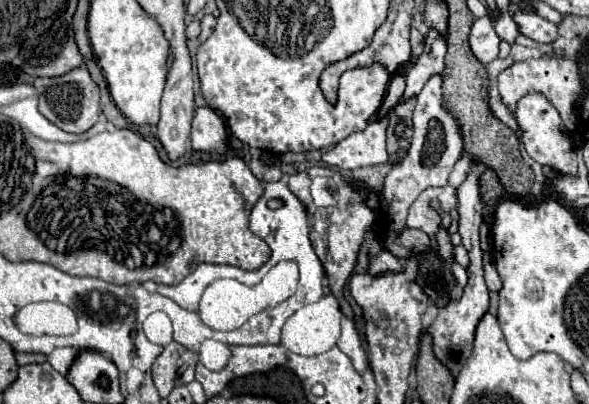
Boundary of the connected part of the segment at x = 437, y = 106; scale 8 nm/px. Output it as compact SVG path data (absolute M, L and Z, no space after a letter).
M432 76L422 92L416 98L416 110L414 110L414 136L408 150L408 156L390 170L390 174L384 180L382 198L388 204L388 212L392 216L392 230L402 232L406 228L406 214L412 202L418 198L418 194L428 186L444 186L448 180L450 170L462 156L462 138L456 120L442 108L442 76Z

